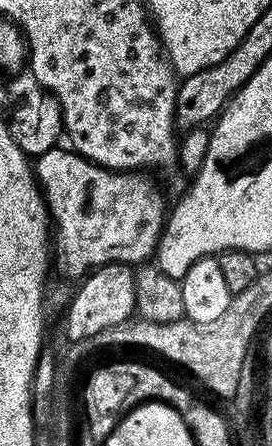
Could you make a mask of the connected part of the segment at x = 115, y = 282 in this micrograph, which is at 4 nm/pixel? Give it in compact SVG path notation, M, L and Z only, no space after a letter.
M128 264L103 265L94 268L78 282L79 290L67 302L63 329L67 332L68 342L84 341L109 327L132 320L136 316L134 297L135 269Z

